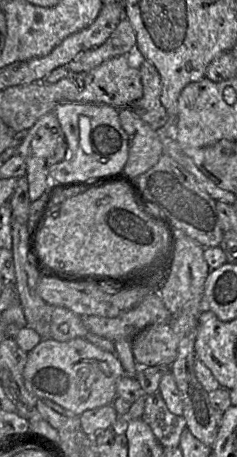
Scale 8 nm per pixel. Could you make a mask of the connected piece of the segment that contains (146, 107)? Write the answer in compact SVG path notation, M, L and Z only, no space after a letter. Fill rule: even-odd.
M148 61L138 67L143 86L143 95L129 109L153 130L161 129L167 122L166 109L161 103L161 78L156 68Z

